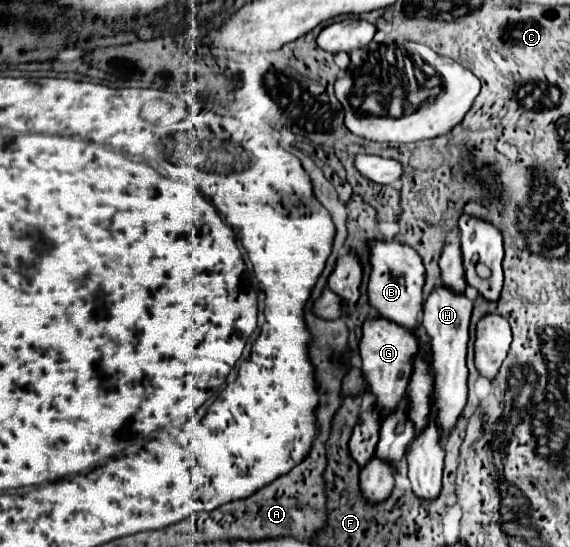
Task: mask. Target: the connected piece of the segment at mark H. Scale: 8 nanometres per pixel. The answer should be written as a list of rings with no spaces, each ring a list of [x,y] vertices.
[[[438,287],[430,293],[424,305],[422,325],[432,343],[432,369],[434,369],[434,411],[438,411],[438,427],[450,435],[454,423],[458,423],[460,413],[466,407],[468,397],[468,369],[466,369],[466,343],[468,343],[468,323],[472,313],[472,301],[458,295],[446,287]]]

